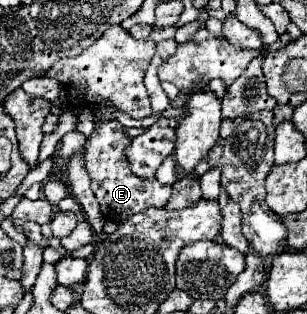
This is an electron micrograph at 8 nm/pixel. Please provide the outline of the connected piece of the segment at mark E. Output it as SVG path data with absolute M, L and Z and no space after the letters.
M109 121L97 127L89 135L87 151L85 151L85 167L91 177L91 189L101 205L101 213L107 221L121 223L135 213L141 213L149 207L163 207L171 197L171 187L161 185L157 179L141 179L131 173L129 163L125 159L125 147L131 139L125 137L119 121Z

